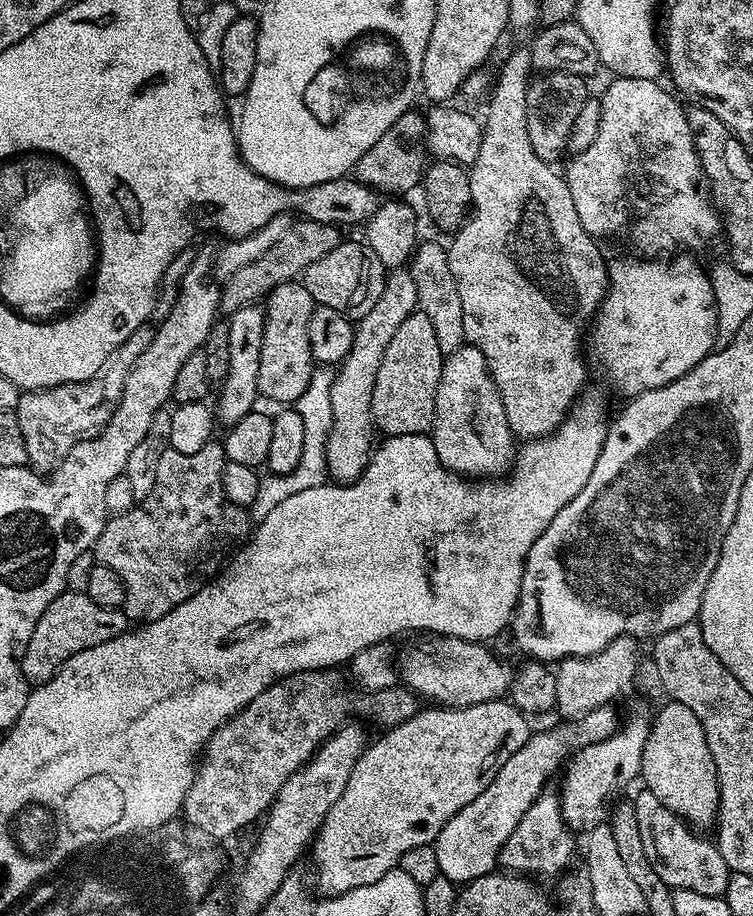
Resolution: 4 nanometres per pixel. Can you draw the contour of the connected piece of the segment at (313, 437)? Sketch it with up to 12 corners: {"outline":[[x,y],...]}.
{"outline":[[331,367],[312,373],[295,402],[306,426],[302,462],[285,476],[261,475],[250,506],[259,522],[285,498],[329,479]]}

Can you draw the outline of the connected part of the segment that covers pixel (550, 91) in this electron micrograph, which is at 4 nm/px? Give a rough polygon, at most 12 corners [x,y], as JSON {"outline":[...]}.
{"outline":[[546,72],[529,83],[526,134],[542,162],[569,151],[589,81]]}

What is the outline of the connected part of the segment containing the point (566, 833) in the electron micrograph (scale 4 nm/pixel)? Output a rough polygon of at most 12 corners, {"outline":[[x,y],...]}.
{"outline":[[545,790],[522,814],[498,864],[533,877],[569,871],[578,840]]}

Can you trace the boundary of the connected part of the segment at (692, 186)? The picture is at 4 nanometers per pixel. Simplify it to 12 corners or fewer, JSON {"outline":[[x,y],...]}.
{"outline":[[616,76],[566,171],[578,222],[640,258],[722,216],[685,105]]}

